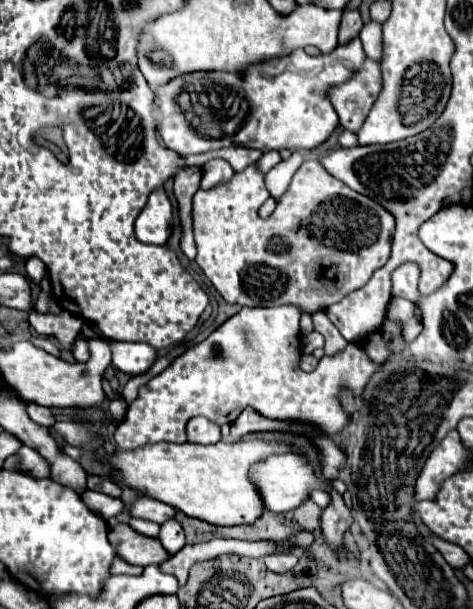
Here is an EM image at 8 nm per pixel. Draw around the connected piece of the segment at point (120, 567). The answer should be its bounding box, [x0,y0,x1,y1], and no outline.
[112,556,142,574]

